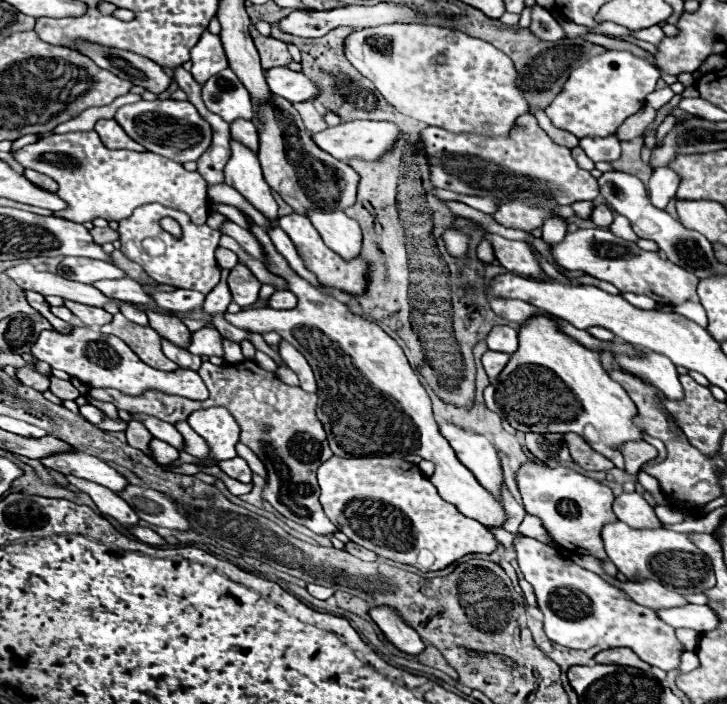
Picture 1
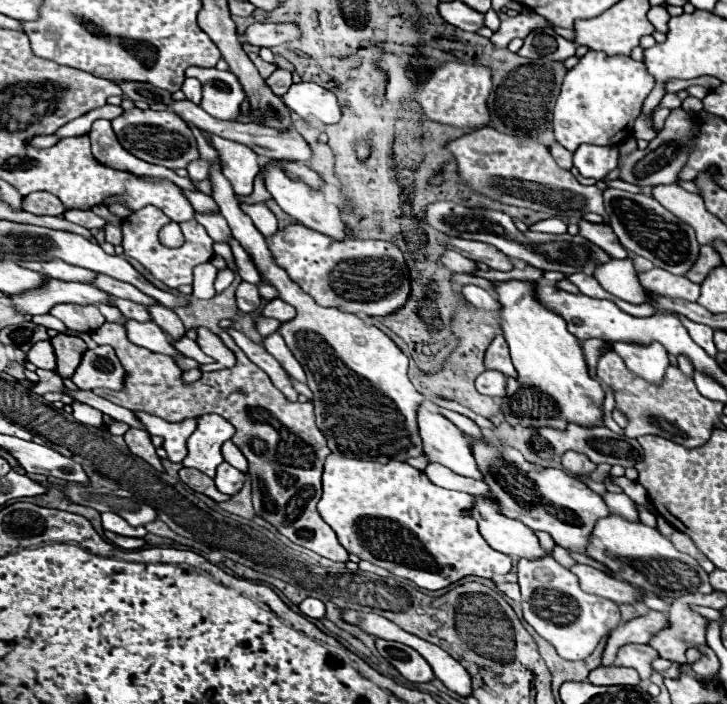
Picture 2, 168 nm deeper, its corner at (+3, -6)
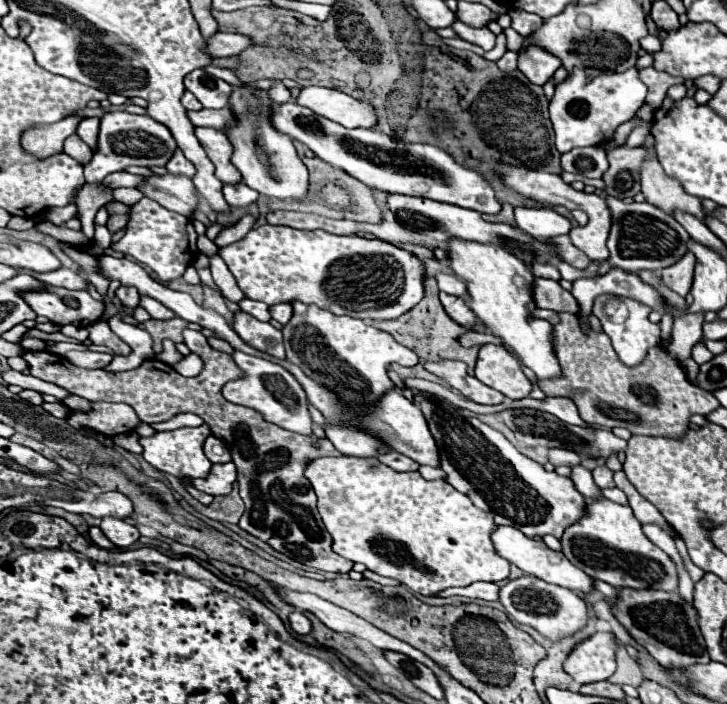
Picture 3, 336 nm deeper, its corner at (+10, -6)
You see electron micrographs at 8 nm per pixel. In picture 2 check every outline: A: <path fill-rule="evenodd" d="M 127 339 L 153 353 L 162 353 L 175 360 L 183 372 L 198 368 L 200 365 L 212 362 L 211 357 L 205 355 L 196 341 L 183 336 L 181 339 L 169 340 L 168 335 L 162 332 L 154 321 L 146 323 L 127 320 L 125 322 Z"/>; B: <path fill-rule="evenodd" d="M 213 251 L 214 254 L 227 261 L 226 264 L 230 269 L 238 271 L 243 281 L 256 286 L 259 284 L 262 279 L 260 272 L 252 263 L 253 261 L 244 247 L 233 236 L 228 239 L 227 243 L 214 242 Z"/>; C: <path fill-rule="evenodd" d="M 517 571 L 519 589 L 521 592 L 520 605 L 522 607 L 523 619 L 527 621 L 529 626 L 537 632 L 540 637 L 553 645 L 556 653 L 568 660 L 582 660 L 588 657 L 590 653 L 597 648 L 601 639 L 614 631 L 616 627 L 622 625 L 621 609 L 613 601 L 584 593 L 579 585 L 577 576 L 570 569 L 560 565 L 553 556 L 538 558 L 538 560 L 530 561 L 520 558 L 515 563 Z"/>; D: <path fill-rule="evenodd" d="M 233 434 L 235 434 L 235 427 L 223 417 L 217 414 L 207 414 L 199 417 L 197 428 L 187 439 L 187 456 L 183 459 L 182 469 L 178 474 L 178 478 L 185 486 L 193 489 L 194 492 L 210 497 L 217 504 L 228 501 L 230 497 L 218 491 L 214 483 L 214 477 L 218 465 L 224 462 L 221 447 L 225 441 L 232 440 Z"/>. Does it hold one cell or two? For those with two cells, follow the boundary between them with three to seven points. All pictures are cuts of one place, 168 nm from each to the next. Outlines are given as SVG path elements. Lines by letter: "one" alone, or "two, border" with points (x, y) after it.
A: two, border (170, 340), (170, 344), (178, 354), (193, 359), (200, 364)
B: two, border (227, 242), (231, 249), (236, 269)
C: one
D: two, border (182, 467), (196, 468), (213, 478)

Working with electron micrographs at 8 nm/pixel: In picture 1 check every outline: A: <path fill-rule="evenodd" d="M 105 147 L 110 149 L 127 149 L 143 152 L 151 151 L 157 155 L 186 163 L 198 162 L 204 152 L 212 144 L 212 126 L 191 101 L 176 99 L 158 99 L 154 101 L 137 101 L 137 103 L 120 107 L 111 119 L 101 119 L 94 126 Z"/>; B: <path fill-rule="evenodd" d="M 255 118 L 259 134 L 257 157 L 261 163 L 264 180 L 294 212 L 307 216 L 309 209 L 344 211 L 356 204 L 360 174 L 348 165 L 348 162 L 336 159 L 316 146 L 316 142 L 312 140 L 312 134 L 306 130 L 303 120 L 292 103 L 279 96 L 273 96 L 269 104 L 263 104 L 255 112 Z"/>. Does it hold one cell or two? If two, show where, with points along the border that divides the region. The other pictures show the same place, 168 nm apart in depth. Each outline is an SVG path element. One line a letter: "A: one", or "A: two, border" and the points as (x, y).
A: two, border (112, 118), (128, 134), (145, 149)
B: one

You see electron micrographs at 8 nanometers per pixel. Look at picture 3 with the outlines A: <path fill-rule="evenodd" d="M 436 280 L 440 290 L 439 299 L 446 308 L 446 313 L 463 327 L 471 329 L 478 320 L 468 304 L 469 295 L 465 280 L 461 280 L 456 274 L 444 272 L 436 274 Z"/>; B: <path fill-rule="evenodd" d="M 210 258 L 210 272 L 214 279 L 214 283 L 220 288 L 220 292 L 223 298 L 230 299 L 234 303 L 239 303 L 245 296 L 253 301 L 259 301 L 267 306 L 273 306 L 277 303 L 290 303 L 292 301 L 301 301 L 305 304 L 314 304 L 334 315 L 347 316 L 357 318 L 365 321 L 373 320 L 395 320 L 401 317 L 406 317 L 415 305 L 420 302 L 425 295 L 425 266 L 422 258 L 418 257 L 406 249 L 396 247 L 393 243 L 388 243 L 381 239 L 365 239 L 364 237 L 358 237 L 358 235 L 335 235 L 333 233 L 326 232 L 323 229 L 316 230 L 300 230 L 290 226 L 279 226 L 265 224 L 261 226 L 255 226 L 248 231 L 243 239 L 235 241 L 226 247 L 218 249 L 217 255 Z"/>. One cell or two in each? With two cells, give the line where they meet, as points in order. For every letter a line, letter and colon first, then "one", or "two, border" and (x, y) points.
A: two, border (440, 292), (459, 296), (467, 301)
B: two, border (217, 255), (221, 258), (245, 295)

